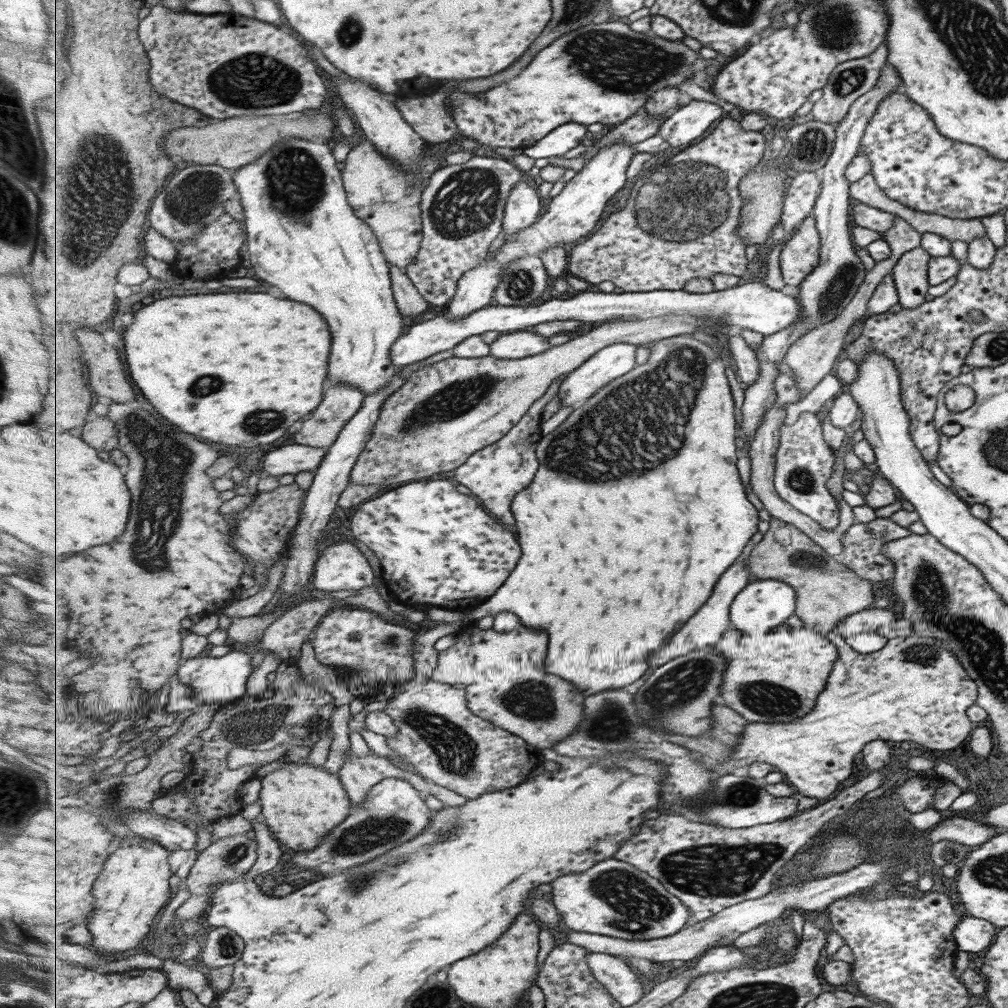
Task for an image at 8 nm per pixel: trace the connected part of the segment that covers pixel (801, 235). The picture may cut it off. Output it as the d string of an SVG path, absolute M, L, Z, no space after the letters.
M809 215L784 244L781 253L781 269L785 283L797 290L811 274L820 260L820 235L816 230L814 216Z

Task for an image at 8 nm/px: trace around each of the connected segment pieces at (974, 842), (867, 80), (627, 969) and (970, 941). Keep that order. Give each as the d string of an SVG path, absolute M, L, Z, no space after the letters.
M951 817L934 825L927 838L929 838L930 844L940 840L950 840L965 846L977 846L997 833L1000 832L996 832L994 828L987 827L981 822Z
M881 43L876 47L875 52L838 65L828 77L827 84L820 88L822 93L813 103L812 120L835 126L844 117L852 101L874 87L880 73L879 70L885 65L886 54L886 46Z
M594 952L587 955L587 962L597 980L609 989L609 992L623 1007L636 1005L646 995L643 990L644 984L641 983L642 980L631 970L631 963L627 959L612 954Z
M967 916L955 925L952 937L958 950L979 952L992 943L996 931L997 928L986 920Z

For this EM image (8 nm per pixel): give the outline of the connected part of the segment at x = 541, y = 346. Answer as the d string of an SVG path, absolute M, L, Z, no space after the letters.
M518 331L503 334L490 344L491 356L503 360L517 360L541 354L553 348L549 343L549 337L543 337L532 331Z

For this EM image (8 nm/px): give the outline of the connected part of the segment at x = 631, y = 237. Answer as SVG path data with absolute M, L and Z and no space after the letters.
M723 119L717 127L715 127L710 135L698 143L691 145L673 155L668 160L661 162L658 166L654 165L648 169L639 180L635 180L629 197L626 199L625 206L616 213L611 213L603 222L601 227L591 236L579 241L570 247L569 274L574 277L588 281L593 286L610 281L624 292L655 292L660 290L681 290L687 287L687 283L695 278L713 279L717 274L731 274L736 276L746 276L754 267L754 262L750 262L747 258L747 243L740 235L740 226L742 226L742 208L744 208L745 199L742 195L742 180L748 176L758 164L761 158L765 156L765 147L769 144L765 141L766 135L760 131L744 129L741 121Z

